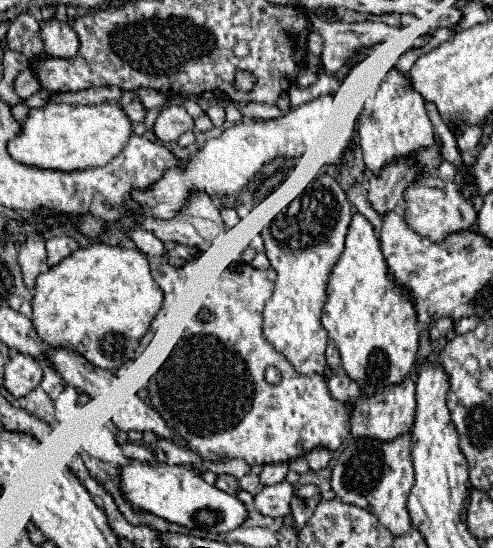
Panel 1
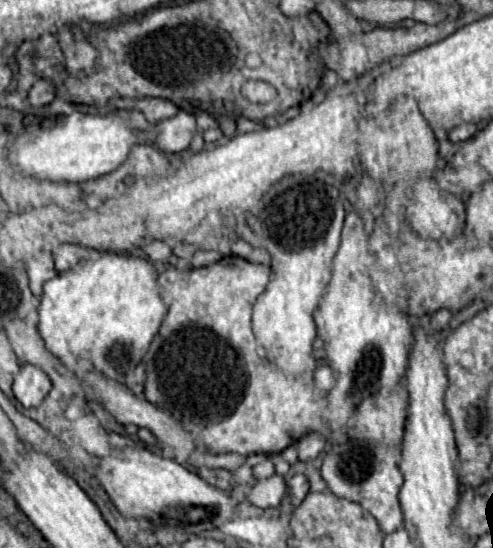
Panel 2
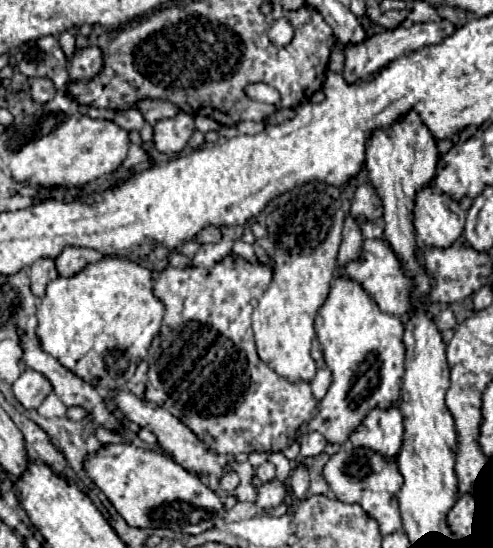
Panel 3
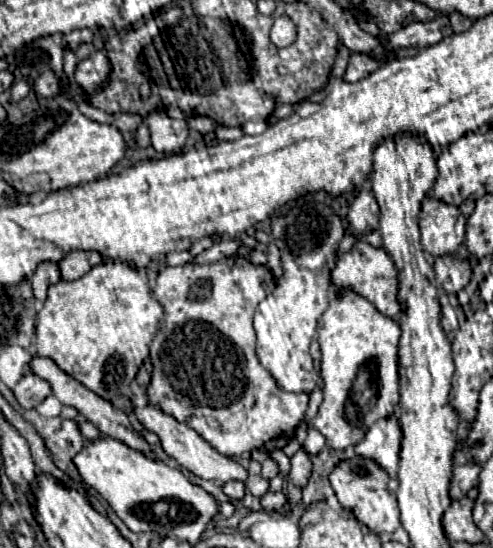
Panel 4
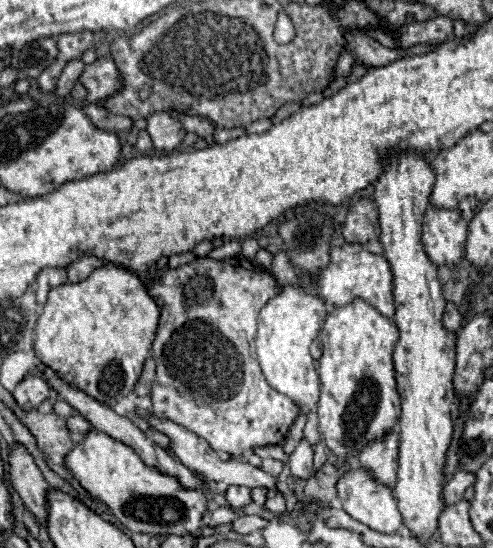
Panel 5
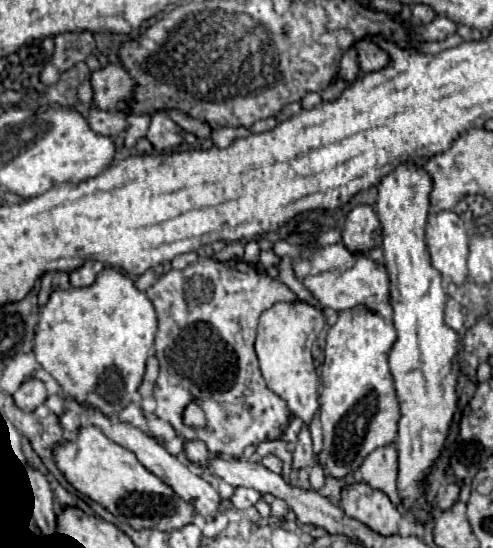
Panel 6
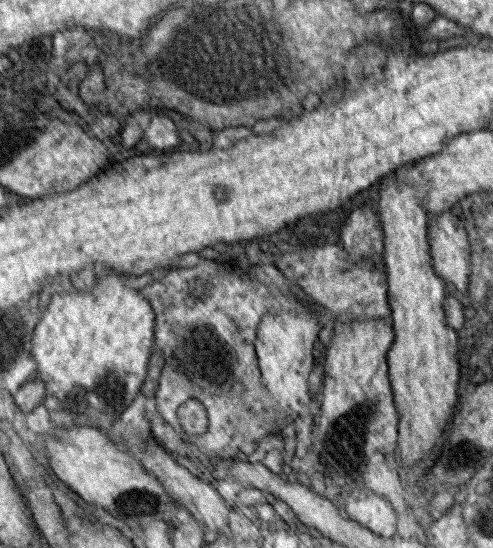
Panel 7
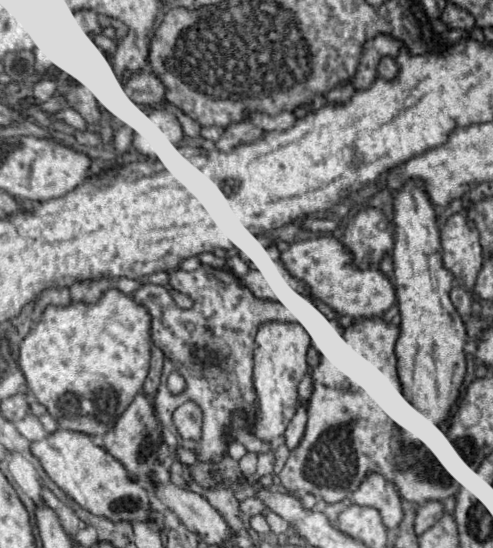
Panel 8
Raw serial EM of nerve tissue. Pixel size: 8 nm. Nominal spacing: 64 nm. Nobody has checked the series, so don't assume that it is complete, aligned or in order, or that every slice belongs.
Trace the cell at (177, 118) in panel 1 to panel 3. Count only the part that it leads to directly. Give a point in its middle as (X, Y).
(172, 135)

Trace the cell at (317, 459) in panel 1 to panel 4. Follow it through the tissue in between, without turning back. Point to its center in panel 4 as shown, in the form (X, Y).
(316, 442)

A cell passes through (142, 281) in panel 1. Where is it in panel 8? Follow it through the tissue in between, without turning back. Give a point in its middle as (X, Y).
(85, 362)

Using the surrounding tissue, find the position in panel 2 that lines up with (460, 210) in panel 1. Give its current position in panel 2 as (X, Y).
(448, 200)

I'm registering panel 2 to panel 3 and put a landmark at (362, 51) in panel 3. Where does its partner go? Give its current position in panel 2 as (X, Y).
(362, 51)

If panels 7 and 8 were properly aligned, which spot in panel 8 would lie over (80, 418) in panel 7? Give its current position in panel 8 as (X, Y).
(73, 424)

